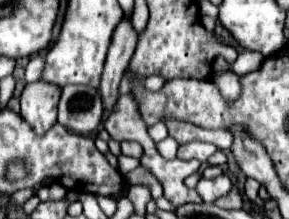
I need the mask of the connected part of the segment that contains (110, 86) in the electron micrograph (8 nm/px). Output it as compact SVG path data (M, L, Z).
M124 16L114 30L112 44L108 48L108 56L106 56L106 64L104 64L104 72L102 72L102 82L98 88L104 98L106 110L112 110L114 102L118 100L118 84L128 68L130 54L134 54L136 38L138 38L138 34L132 26L132 20L128 16Z

